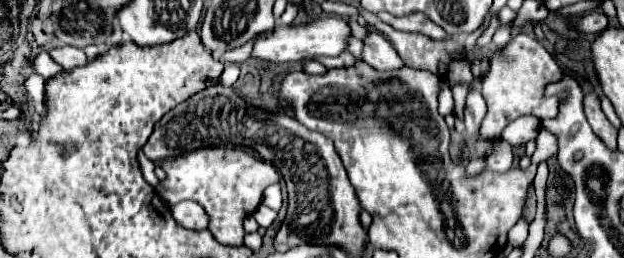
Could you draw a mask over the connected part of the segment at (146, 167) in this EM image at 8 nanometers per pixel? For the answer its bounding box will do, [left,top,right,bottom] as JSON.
[139,150,161,188]

